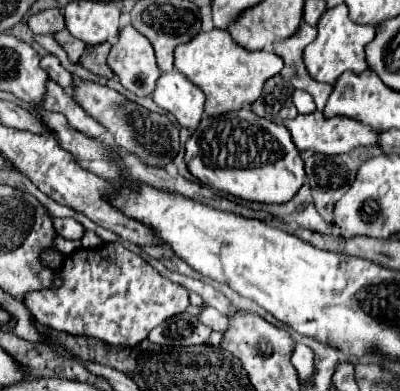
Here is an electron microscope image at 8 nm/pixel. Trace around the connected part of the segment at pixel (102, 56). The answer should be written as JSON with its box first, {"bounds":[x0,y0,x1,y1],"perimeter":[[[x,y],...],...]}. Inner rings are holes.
{"bounds":[79,42,113,78],"perimeter":[[[103,42],[103,44],[97,44],[97,46],[89,46],[89,48],[85,50],[85,54],[81,56],[79,62],[81,62],[87,70],[91,70],[91,72],[95,72],[95,74],[101,74],[101,76],[105,76],[105,78],[113,78],[113,72],[111,72],[111,68],[107,66],[109,48],[111,48],[109,42]]]}

